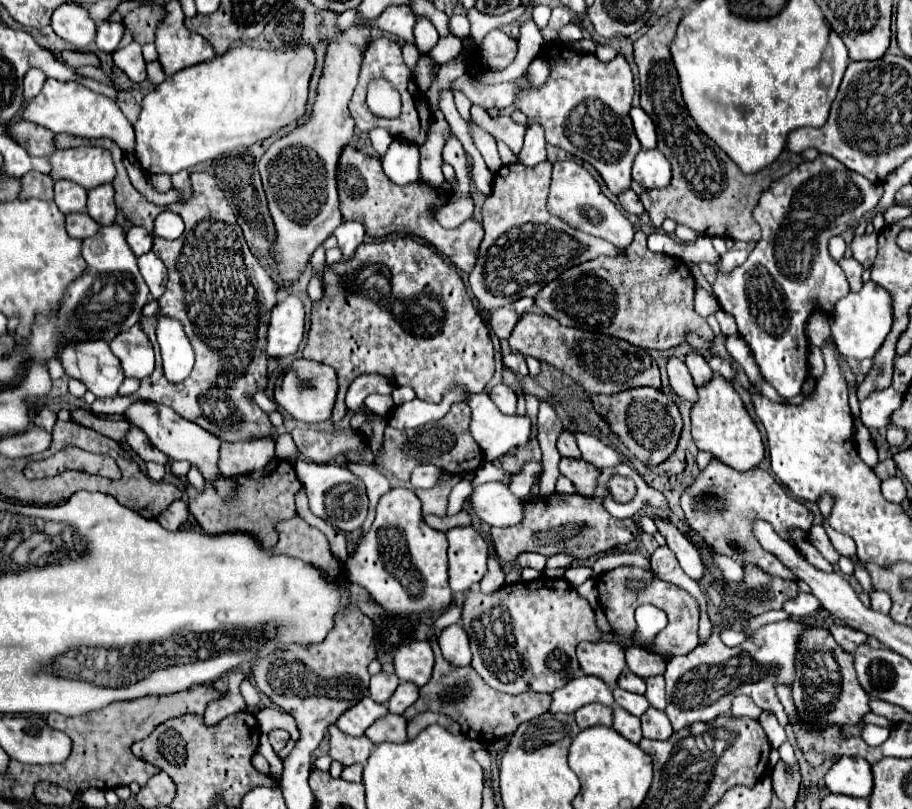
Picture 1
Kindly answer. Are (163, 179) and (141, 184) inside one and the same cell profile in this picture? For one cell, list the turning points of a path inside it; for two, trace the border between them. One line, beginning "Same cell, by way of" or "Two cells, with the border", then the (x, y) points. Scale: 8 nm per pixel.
Two cells, with the border (148, 176), (150, 184), (152, 184), (152, 186), (154, 186), (154, 188), (158, 192), (166, 193), (173, 189)

